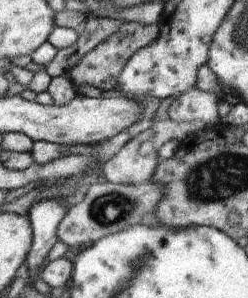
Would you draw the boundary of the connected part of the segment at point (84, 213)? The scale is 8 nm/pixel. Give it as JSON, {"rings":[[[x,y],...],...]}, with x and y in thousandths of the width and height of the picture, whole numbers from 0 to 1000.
{"rings":[[[613,601],[569,617],[391,614],[359,628],[339,664],[262,708],[230,785],[238,809],[270,826],[363,822],[407,795],[492,775],[540,752],[613,735],[633,681],[657,661],[665,628]]]}

